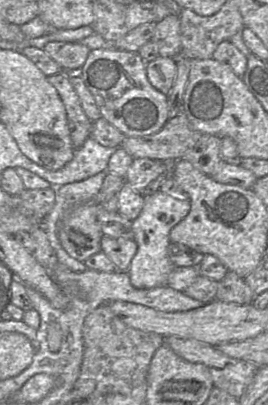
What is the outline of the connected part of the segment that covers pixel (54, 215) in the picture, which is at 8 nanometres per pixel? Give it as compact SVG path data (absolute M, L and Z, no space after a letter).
M105 170L85 180L63 185L57 190L55 205L45 218L48 239L54 250L62 248L56 233L62 214L76 204L96 202L96 196L108 174Z

